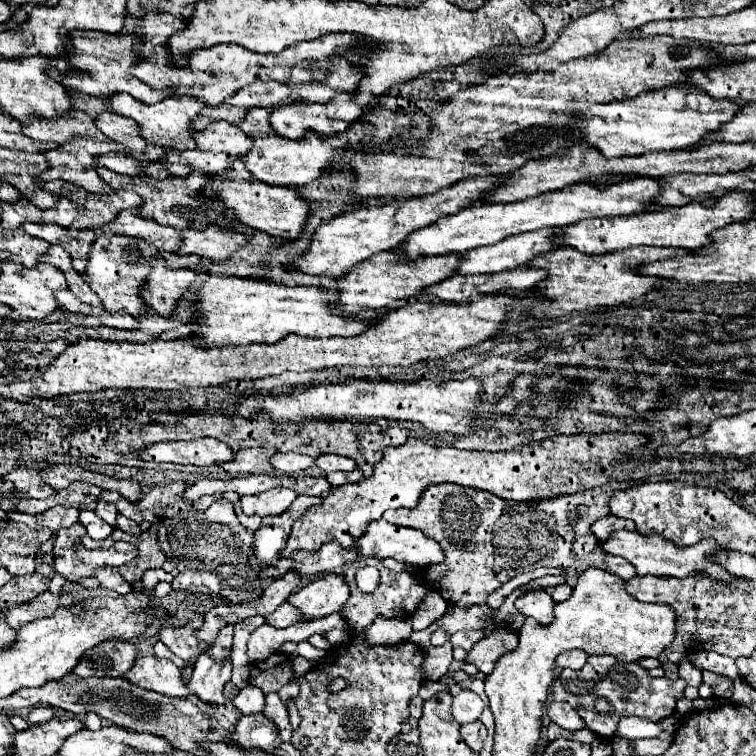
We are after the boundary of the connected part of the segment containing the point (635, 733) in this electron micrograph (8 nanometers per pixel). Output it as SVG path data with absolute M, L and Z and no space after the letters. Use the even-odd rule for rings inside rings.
M621 717L617 735L625 739L641 739L641 737L659 737L661 725L653 721L645 721L643 717Z

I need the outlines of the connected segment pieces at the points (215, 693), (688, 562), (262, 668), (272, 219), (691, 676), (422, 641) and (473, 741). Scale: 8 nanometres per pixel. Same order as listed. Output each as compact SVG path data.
M209 653L199 655L199 659L193 665L193 675L187 683L187 687L199 695L207 703L225 703L223 697L223 685L231 679L231 659L225 661L213 661Z
M617 531L607 541L603 541L601 547L611 555L619 555L619 557L625 557L627 561L631 561L639 575L683 579L683 577L693 577L693 573L705 573L705 577L713 577L713 581L725 581L725 585L729 585L729 581L737 579L731 573L727 573L725 569L721 569L721 565L717 565L717 561L713 561L713 557L717 553L729 551L729 549L721 549L713 539L705 539L705 541L699 541L697 545L689 545L689 547L679 547L679 545L673 545L673 541L665 541L663 537L657 537L657 533L645 537L637 531Z
M277 653L277 655L271 655L269 661L252 664L249 683L259 687L266 695L272 692L278 693L281 687L293 678L291 659L283 653Z
M235 161L225 173L213 175L213 183L209 183L203 189L203 195L219 197L225 203L225 207L235 211L235 217L241 223L255 227L259 231L265 231L273 237L281 237L285 241L295 241L303 233L303 229L311 217L309 203L303 197L299 197L295 193L295 189L279 187L279 185L275 187L275 185L253 179L253 175L245 169L243 161Z
M683 657L681 663L679 663L679 677L687 681L685 697L691 699L691 701L697 699L697 697L699 697L697 689L699 689L699 683L701 683L701 669L697 669L695 665L691 665L691 663L687 661L687 657Z
M433 623L425 630L415 631L410 638L410 641L413 642L418 647L425 649L431 645L430 643L431 634L438 629L439 626L437 625L437 623Z
M475 721L475 723L469 723L469 725L463 725L461 727L461 735L465 737L465 743L473 749L473 751L481 751L483 749L483 743L485 743L485 737L487 737L487 729L481 721Z

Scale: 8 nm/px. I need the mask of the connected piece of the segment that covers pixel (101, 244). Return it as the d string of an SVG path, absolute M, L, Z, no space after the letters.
M109 233L95 239L83 279L101 297L105 311L125 311L133 317L141 317L147 313L147 305L145 301L141 301L141 285L145 285L145 277L149 275L149 269L153 269L153 265L149 265L153 257L159 257L153 245L135 237L121 237L117 233Z

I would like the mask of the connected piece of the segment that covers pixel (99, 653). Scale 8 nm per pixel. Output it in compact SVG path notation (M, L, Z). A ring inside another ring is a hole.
M105 641L105 645L97 645L97 649L91 649L81 657L77 663L77 669L73 669L79 677L123 677L129 667L133 667L133 661L137 659L137 647L127 641Z

